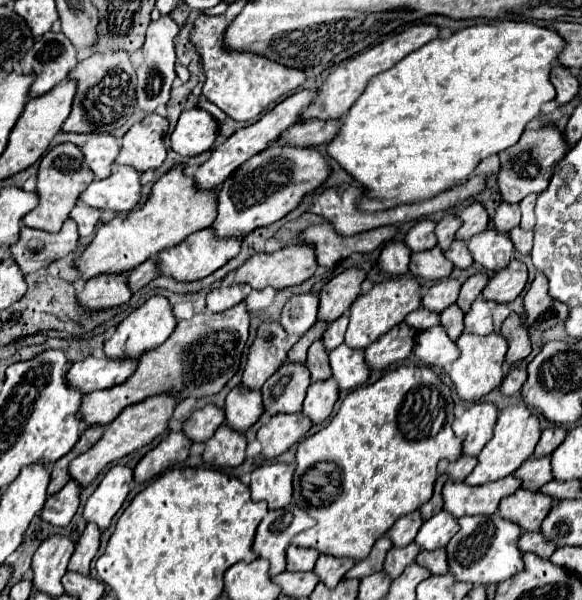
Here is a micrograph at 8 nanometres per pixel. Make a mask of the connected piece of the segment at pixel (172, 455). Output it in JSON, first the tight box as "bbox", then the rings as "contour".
{"bbox":[133,431,191,485],"contour":[[[179,431],[179,433],[169,433],[165,439],[161,439],[161,443],[151,449],[133,469],[133,481],[137,485],[151,481],[153,477],[157,477],[159,473],[163,473],[165,469],[181,463],[187,459],[189,455],[189,447],[191,441]]]}

